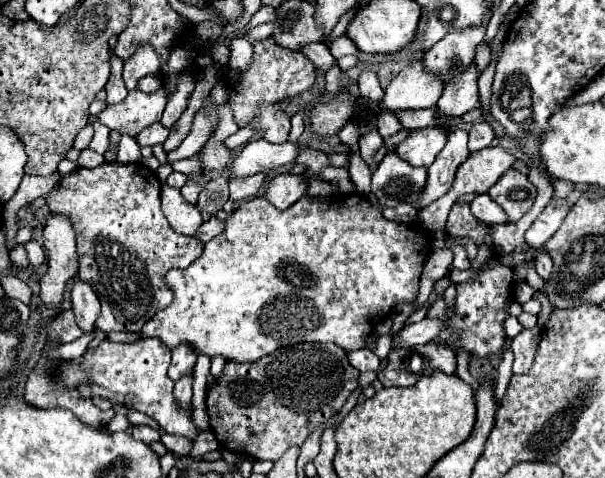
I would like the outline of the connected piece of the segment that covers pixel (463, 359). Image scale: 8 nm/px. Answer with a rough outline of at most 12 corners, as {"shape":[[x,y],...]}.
{"shape":[[464,350],[457,353],[457,375],[474,391],[479,382],[468,370],[470,355]]}

